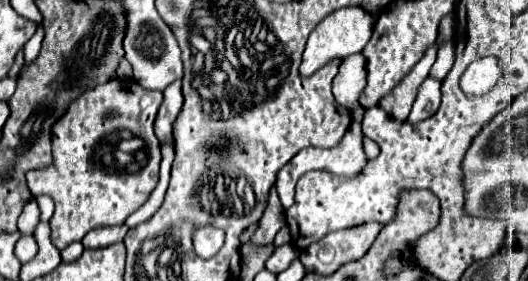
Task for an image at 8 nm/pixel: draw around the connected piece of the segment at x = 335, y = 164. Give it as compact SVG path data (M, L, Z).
M352 122L340 143L334 146L334 148L304 148L304 150L300 150L300 152L278 172L276 188L278 188L278 194L280 194L280 200L282 200L284 209L287 210L294 204L294 188L296 188L298 178L300 178L302 174L310 172L310 170L326 168L326 170L330 170L330 172L334 172L334 174L340 174L340 176L354 176L354 174L358 174L368 161L366 154L364 154L363 137L361 123Z

